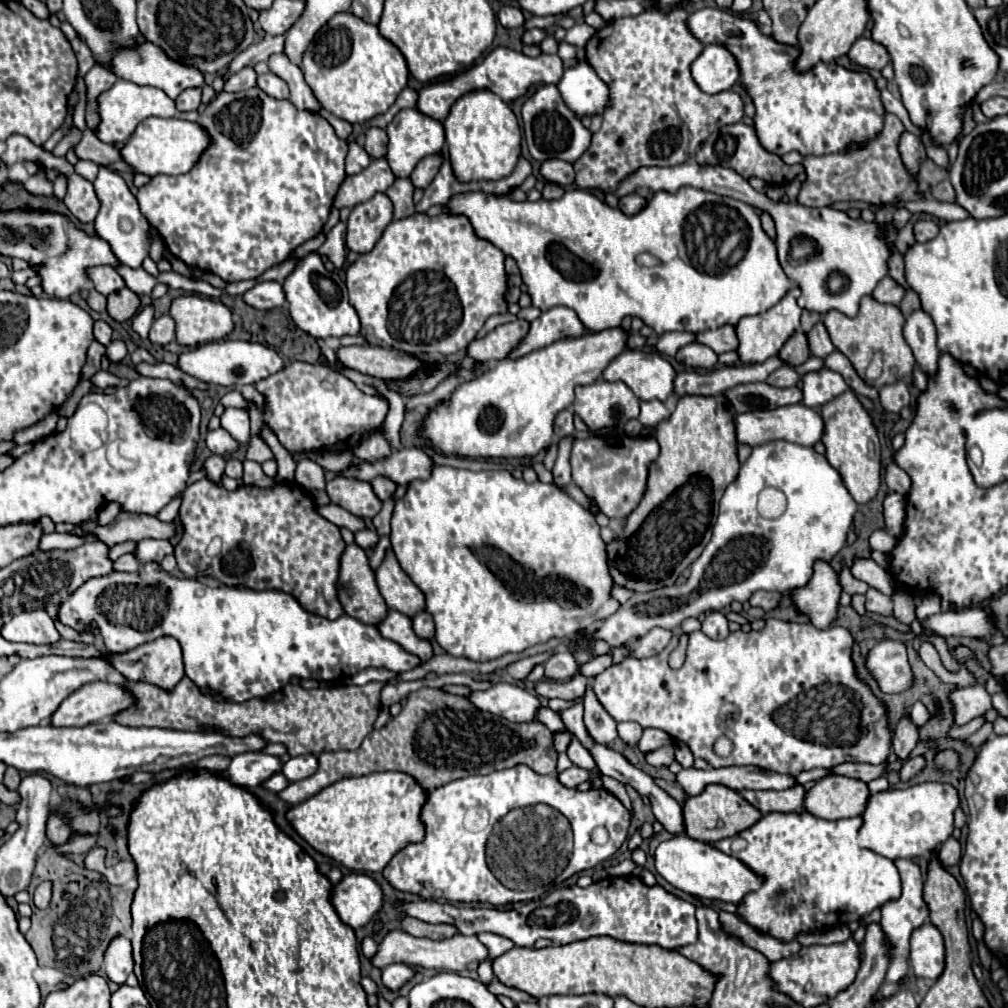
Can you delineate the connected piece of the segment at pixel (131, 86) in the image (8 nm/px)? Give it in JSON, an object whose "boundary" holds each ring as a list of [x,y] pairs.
{"boundary":[[[116,80],[116,84],[110,90],[104,90],[98,96],[98,130],[94,130],[96,138],[106,142],[106,144],[122,144],[130,140],[130,134],[134,134],[138,122],[150,118],[150,116],[162,116],[162,118],[172,118],[176,116],[178,110],[174,106],[174,100],[168,98],[160,88],[152,86],[138,86],[134,82],[126,80]]]}

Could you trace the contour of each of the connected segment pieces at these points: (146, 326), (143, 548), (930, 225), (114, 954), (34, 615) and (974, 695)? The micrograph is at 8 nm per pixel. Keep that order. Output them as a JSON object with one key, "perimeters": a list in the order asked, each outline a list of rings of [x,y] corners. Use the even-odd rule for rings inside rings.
{"perimeters":[[[[143,307],[139,310],[137,315],[132,318],[132,327],[135,332],[137,332],[140,337],[148,338],[149,331],[154,322],[154,308]]],[[[140,540],[136,544],[134,556],[140,562],[140,566],[144,566],[146,562],[160,564],[162,558],[166,554],[172,554],[172,552],[174,552],[174,548],[172,548],[172,544],[168,540]]],[[[932,220],[914,222],[914,238],[916,242],[928,242],[938,234],[938,226]]],[[[118,936],[112,940],[106,956],[104,956],[104,972],[106,978],[118,986],[122,986],[132,972],[134,962],[132,962],[132,944],[130,940]]],[[[30,610],[14,616],[2,626],[2,636],[10,642],[28,642],[28,644],[56,644],[60,640],[54,622],[44,610]]],[[[982,684],[978,686],[956,686],[948,694],[948,706],[952,712],[952,726],[964,726],[970,720],[982,716],[992,708],[992,698]]]]}

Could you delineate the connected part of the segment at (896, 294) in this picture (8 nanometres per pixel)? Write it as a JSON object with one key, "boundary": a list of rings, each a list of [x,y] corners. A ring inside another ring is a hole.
{"boundary":[[[890,276],[882,278],[882,282],[878,282],[878,286],[876,286],[874,292],[872,292],[872,296],[874,296],[878,302],[894,304],[894,306],[900,304],[900,300],[904,298],[904,294],[906,294],[904,286],[900,286],[900,284],[898,284],[894,278],[890,278]]]}

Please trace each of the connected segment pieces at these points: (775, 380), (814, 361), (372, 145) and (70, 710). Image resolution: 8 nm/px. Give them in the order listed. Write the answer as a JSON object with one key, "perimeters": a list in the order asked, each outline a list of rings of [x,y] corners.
{"perimeters":[[[[782,366],[782,368],[778,368],[776,372],[772,372],[772,374],[766,378],[766,382],[768,382],[770,386],[776,386],[776,388],[796,386],[798,380],[800,380],[800,376],[798,376],[790,366]]],[[[810,356],[802,366],[794,366],[794,370],[796,370],[800,376],[804,376],[804,374],[808,374],[808,372],[816,372],[816,370],[820,370],[820,368],[824,368],[824,360],[818,358],[818,356]]],[[[368,128],[366,130],[366,142],[364,142],[364,150],[374,156],[374,158],[384,158],[386,156],[386,144],[388,144],[388,136],[382,128]]],[[[90,682],[70,694],[60,708],[52,716],[54,726],[86,726],[92,722],[100,722],[102,718],[114,718],[122,710],[128,710],[134,706],[134,694],[124,684],[112,684],[112,682]]]]}

